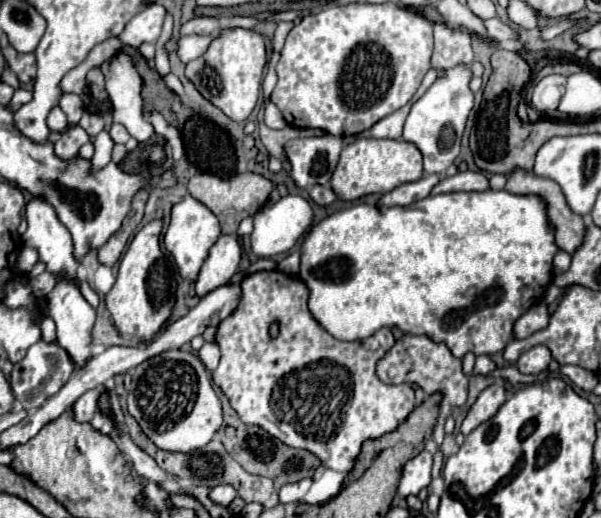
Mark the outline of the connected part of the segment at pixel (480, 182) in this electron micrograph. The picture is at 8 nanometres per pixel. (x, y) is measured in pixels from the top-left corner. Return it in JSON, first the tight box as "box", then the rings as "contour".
{"box":[430,171,488,195],"contour":[[[458,171],[454,177],[444,177],[430,195],[452,193],[452,191],[484,191],[488,189],[488,179],[482,173],[474,171]]]}

